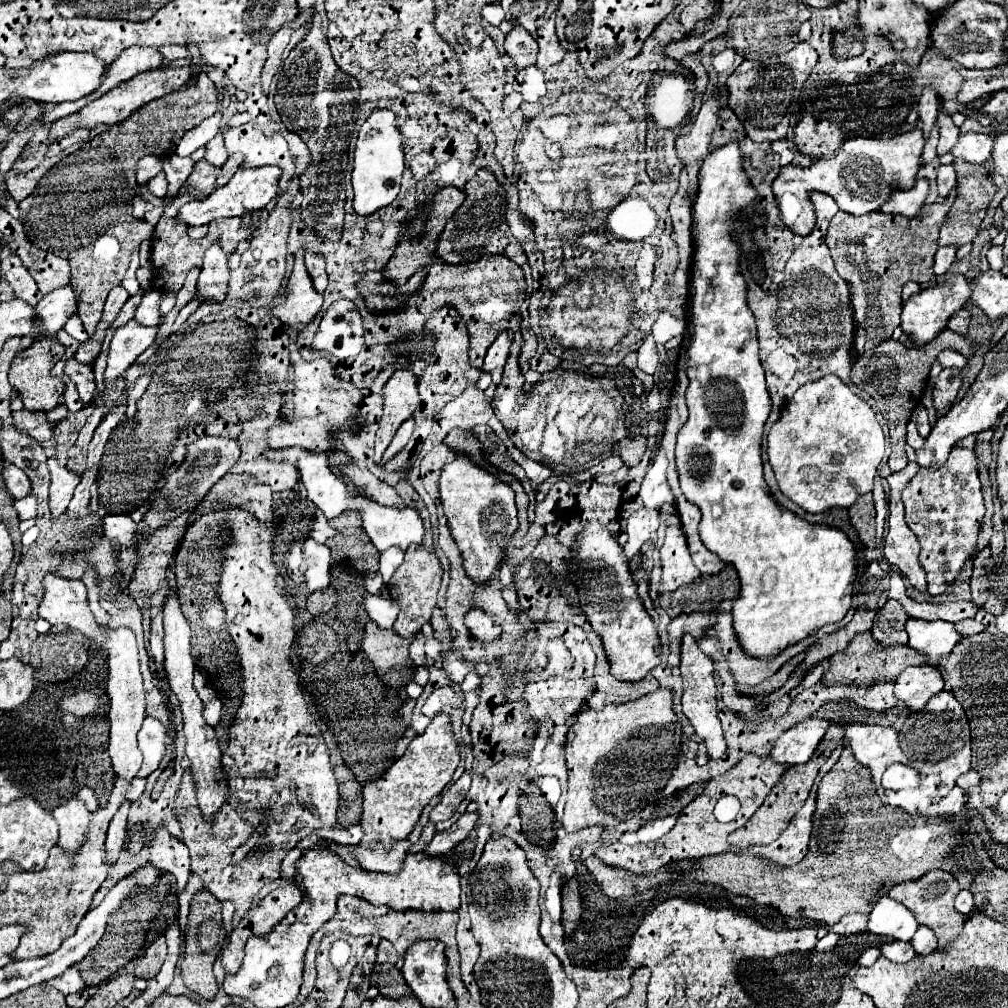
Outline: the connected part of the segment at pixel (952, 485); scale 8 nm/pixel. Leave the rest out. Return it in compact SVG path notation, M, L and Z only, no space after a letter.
M953 448L941 468L919 468L903 490L905 520L921 542L921 566L927 572L929 594L943 594L957 578L963 562L973 554L981 518L985 514L977 458L973 450Z

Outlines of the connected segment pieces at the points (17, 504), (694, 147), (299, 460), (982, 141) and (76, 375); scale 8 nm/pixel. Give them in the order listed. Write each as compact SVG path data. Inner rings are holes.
M31 494L31 496L25 496L23 500L15 500L13 502L13 508L17 510L19 514L19 520L27 520L27 518L35 518L35 508L37 508L37 498Z
M715 98L705 102L697 114L697 120L693 122L691 132L677 138L679 158L689 174L689 190L687 190L689 206L693 206L695 196L697 196L697 172L699 172L705 156L709 154L711 132L717 124L717 112L719 112L719 102Z
M287 448L269 452L273 460L287 460L295 464L303 476L305 490L309 490L311 502L327 516L335 518L349 508L349 502L355 494L347 494L339 490L339 476L335 476L329 468L329 460L325 452L307 452L303 448Z
M967 132L959 136L951 154L955 158L967 160L969 164L983 164L991 158L991 148L993 148L993 138L989 134Z
M75 358L67 360L65 364L65 374L69 376L69 380L75 382L77 392L83 400L83 404L89 404L95 396L95 376L93 376L93 368L79 364Z

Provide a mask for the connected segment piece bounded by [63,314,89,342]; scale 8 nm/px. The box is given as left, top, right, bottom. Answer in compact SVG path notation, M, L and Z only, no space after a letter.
M75 314L75 316L71 316L71 318L67 320L67 324L65 324L65 328L63 328L63 330L65 330L67 334L71 334L71 336L73 336L77 342L85 342L85 340L89 338L77 314Z

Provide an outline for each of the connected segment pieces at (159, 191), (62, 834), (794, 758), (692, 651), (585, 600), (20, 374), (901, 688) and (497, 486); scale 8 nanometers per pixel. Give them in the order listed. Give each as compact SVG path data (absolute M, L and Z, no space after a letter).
M159 172L151 182L149 182L149 192L153 194L153 196L157 196L157 198L163 198L165 196L165 192L167 192L167 188L169 188L169 182L167 182L167 176L165 176L165 172Z
M71 796L63 804L53 808L51 814L59 824L57 846L61 846L65 852L75 852L85 840L85 832L89 824L89 810L77 796Z
M817 716L797 722L793 728L783 732L781 738L775 742L775 746L769 752L771 758L787 766L807 762L831 724L833 724L831 720Z
M697 646L685 648L681 654L681 676L683 676L683 714L689 718L691 726L695 728L695 734L707 744L707 752L709 758L721 758L721 754L725 752L725 740L723 740L723 730L721 730L721 722L717 718L717 708L715 708L715 700L717 700L717 690L715 690L715 682L713 682L713 662L709 656L705 656Z
M591 522L577 536L577 544L571 548L571 572L573 572L571 578L579 592L581 610L585 612L593 630L599 632L603 638L605 652L611 662L611 674L619 680L629 680L629 682L645 678L649 674L649 670L661 662L661 640L659 640L657 624L651 620L651 616L643 608L643 602L637 594L637 584L631 578L631 572L629 572L629 566L627 566L621 546L611 538L609 530L603 528L599 522Z
M43 338L43 340L35 340L29 348L17 352L17 356L13 358L13 364L9 370L9 382L19 392L19 398L23 400L23 406L27 410L47 412L59 402L59 398L63 394L63 382L59 378L51 378L49 372L51 372L53 364L57 362L57 356L63 356L63 352L65 352L65 348L55 338L53 340Z
M907 666L895 680L895 696L913 712L919 712L931 696L943 690L943 678L931 666Z
M455 454L455 458L445 462L445 466L441 468L439 494L451 534L459 550L463 552L467 574L475 582L485 582L495 572L497 560L507 548L507 538L519 526L513 488L477 466L471 458Z

